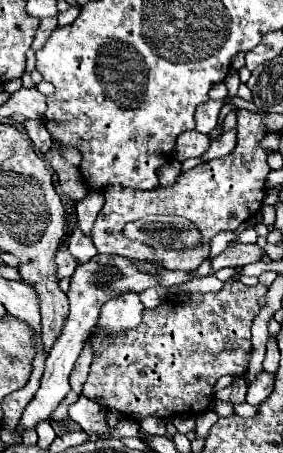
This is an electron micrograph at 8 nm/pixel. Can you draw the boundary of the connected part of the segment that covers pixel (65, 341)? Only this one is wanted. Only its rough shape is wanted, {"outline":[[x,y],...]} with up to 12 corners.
{"outline":[[94,255],[76,267],[70,313],[48,353],[18,435],[48,421],[100,307],[160,285],[136,259]]}

